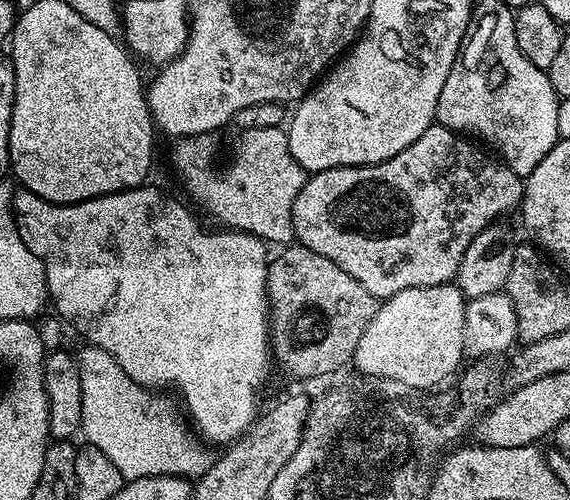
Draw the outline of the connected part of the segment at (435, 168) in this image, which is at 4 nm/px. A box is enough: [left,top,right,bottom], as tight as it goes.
[292,123,524,299]

